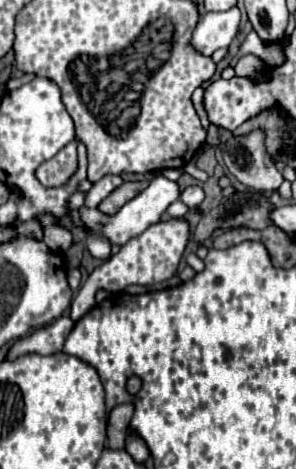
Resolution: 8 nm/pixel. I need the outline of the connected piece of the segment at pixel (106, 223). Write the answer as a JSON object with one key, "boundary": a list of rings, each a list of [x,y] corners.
{"boundary":[[[158,174],[150,186],[146,190],[142,190],[134,200],[126,202],[116,214],[104,214],[100,212],[98,208],[90,210],[86,206],[80,208],[80,216],[82,216],[82,222],[88,226],[88,228],[102,228],[102,236],[112,244],[112,246],[124,246],[128,240],[136,238],[138,234],[142,234],[150,224],[158,222],[164,214],[166,214],[166,208],[178,198],[180,194],[180,188],[176,182],[164,178],[162,174]]]}

